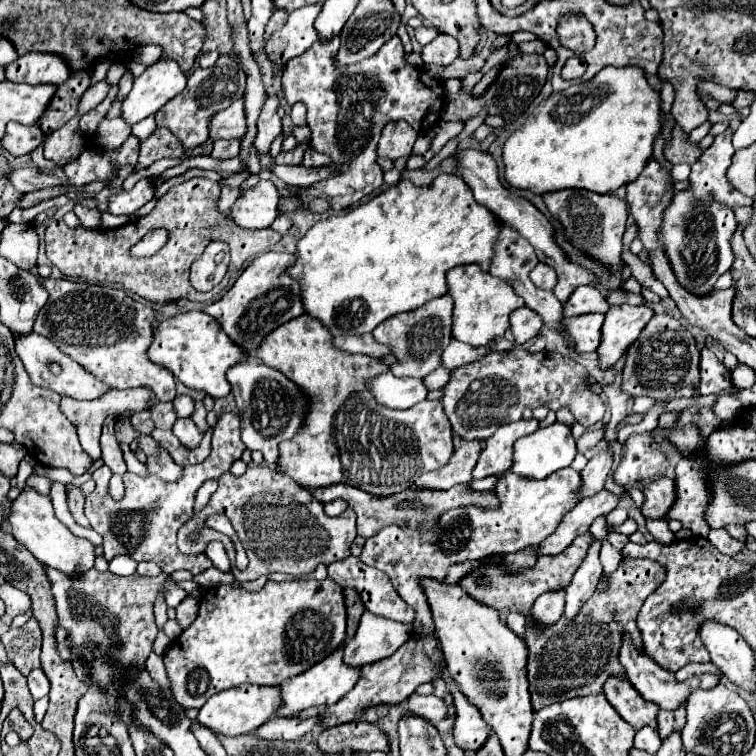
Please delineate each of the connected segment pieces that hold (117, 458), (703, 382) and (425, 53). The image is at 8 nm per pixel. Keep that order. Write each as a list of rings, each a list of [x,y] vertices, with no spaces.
[[[110,415],[106,421],[104,421],[104,429],[102,429],[102,439],[100,439],[100,445],[102,445],[102,459],[104,463],[108,463],[108,467],[114,474],[123,475],[127,472],[127,465],[124,459],[122,459],[122,451],[118,447],[118,441],[114,437],[114,421],[116,417]]]
[[[706,347],[702,349],[702,361],[700,361],[700,385],[698,395],[712,395],[712,393],[732,393],[738,391],[738,387],[732,383],[730,369]]]
[[[438,35],[422,47],[422,61],[434,65],[450,65],[458,57],[458,41],[448,35]]]

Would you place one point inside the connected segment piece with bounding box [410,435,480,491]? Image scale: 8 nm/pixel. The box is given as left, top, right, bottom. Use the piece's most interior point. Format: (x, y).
(457, 470)

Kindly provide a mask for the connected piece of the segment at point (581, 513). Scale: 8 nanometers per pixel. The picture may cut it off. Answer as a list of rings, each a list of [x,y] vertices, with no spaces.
[[[606,489],[596,493],[596,497],[588,497],[588,499],[580,501],[574,509],[570,509],[560,519],[560,525],[556,527],[556,531],[538,545],[536,555],[540,557],[540,555],[558,555],[558,553],[562,553],[578,535],[588,531],[588,527],[592,525],[592,521],[598,515],[610,513],[616,507],[618,501],[620,501],[620,497],[606,491]]]

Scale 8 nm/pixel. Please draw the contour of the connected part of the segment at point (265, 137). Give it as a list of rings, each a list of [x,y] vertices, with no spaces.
[[[268,95],[262,105],[262,113],[258,117],[258,135],[254,141],[258,157],[266,155],[270,151],[270,143],[274,141],[274,137],[282,133],[282,121],[278,117],[278,107],[280,107],[280,99],[276,95]]]

